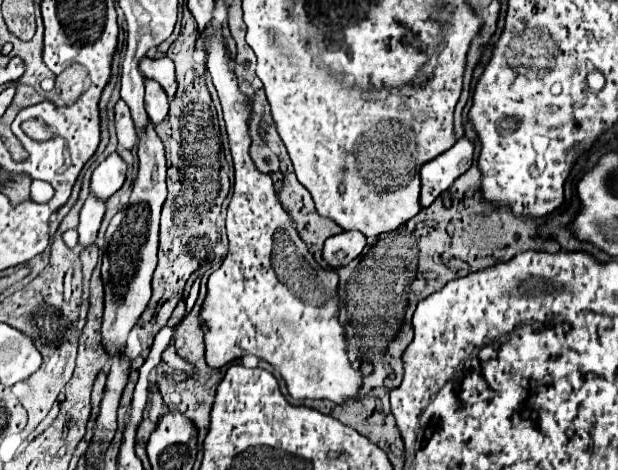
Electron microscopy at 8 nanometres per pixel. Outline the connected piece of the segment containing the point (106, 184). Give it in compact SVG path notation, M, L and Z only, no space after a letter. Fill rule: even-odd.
M119 152L109 154L95 170L91 176L91 194L107 200L109 196L113 196L125 182L125 172L127 172L127 164L125 160L119 156Z

